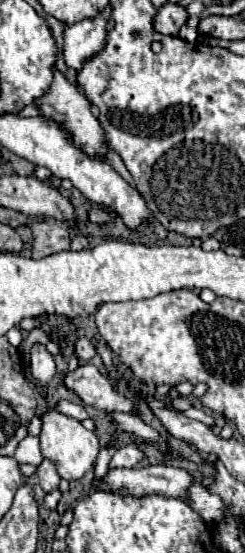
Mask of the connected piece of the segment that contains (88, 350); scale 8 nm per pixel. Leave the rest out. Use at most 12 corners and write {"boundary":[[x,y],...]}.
{"boundary":[[83,336],[75,350],[79,360],[89,362],[97,352],[95,346]]}

